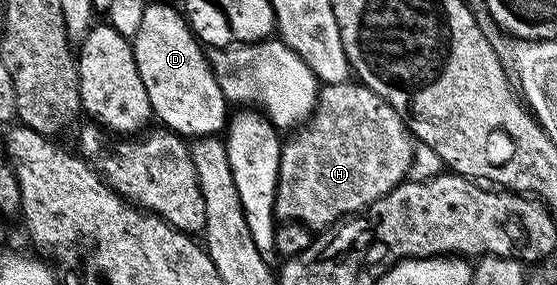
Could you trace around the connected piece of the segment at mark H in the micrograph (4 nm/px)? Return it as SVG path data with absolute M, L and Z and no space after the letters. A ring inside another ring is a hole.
M353 79L321 85L312 113L304 124L284 138L274 201L276 216L281 221L298 221L308 229L320 231L337 224L346 215L368 210L383 195L406 180L413 163L414 148L401 114L395 112L382 97L375 95L375 91Z

